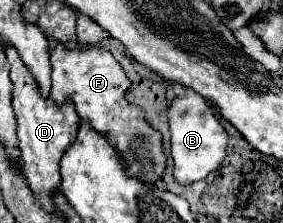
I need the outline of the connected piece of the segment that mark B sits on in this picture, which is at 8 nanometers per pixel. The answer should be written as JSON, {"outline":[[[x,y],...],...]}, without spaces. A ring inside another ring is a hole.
{"outline":[[[187,90],[187,96],[177,96],[169,106],[169,130],[171,130],[171,156],[173,156],[173,178],[179,184],[191,184],[207,178],[215,172],[225,158],[227,132],[215,118],[209,102],[193,90]]]}

